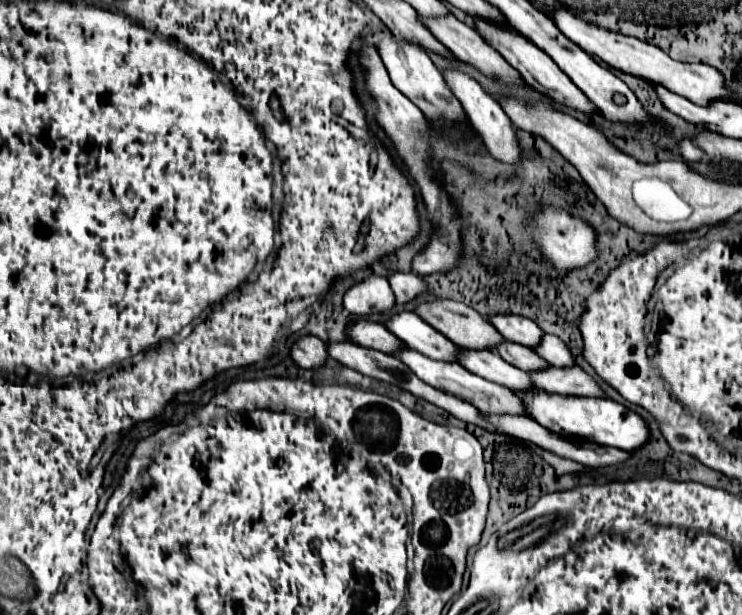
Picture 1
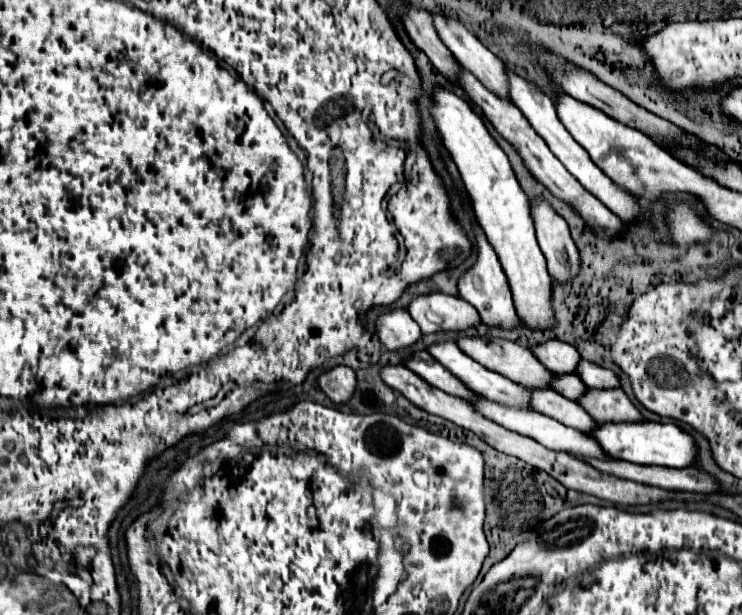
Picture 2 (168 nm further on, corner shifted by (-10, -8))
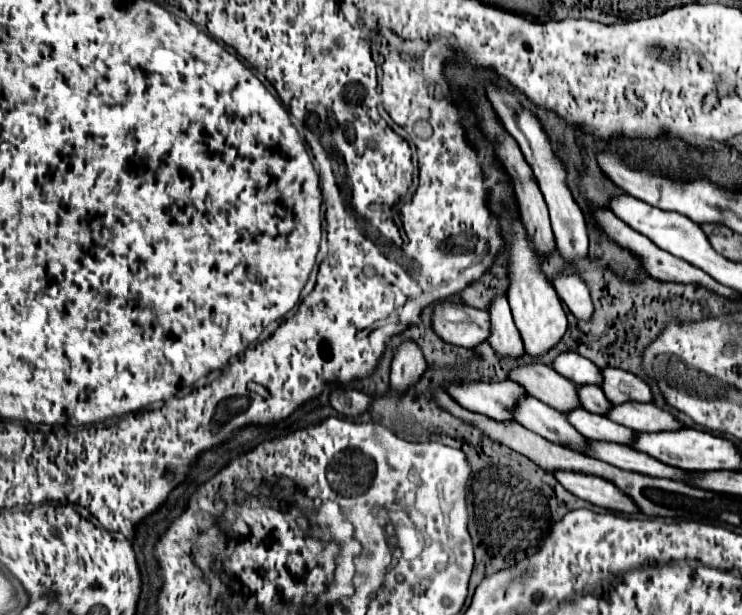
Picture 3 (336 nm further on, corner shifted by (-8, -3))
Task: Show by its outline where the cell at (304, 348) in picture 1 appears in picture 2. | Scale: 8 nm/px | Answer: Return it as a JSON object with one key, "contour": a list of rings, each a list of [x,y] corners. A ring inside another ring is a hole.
{"contour":[[[336,365],[318,375],[318,385],[334,403],[346,403],[356,389],[356,375],[350,367]]]}

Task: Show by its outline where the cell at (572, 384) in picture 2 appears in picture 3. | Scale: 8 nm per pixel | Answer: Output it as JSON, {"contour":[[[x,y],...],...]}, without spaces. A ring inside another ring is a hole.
{"contour":[[[582,386],[582,388],[578,388],[578,396],[582,402],[582,408],[586,408],[588,412],[606,416],[612,408],[610,400],[606,400],[602,388],[598,388],[598,386]]]}

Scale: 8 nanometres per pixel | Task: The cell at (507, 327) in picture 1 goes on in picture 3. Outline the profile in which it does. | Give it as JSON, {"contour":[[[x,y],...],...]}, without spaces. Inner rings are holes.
{"contour":[[[566,352],[560,354],[554,362],[554,370],[558,370],[564,378],[574,382],[576,386],[586,386],[586,384],[602,384],[602,372],[596,364],[590,364],[590,360],[576,356],[576,352]]]}

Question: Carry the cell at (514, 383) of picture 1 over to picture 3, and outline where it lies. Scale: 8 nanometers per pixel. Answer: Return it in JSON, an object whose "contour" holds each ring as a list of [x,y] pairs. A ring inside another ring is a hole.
{"contour":[[[584,408],[570,412],[568,420],[582,436],[588,436],[590,440],[616,442],[616,444],[624,444],[624,446],[630,446],[636,440],[634,430],[630,430],[626,426],[618,426],[608,416],[598,416],[598,414],[586,412]]]}

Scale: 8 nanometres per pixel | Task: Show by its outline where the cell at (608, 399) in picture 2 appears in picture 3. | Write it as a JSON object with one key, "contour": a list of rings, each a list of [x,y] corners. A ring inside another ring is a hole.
{"contour":[[[626,402],[620,406],[612,406],[608,418],[626,428],[632,428],[634,432],[668,432],[684,428],[684,424],[668,410],[658,408],[656,404],[642,402]]]}

